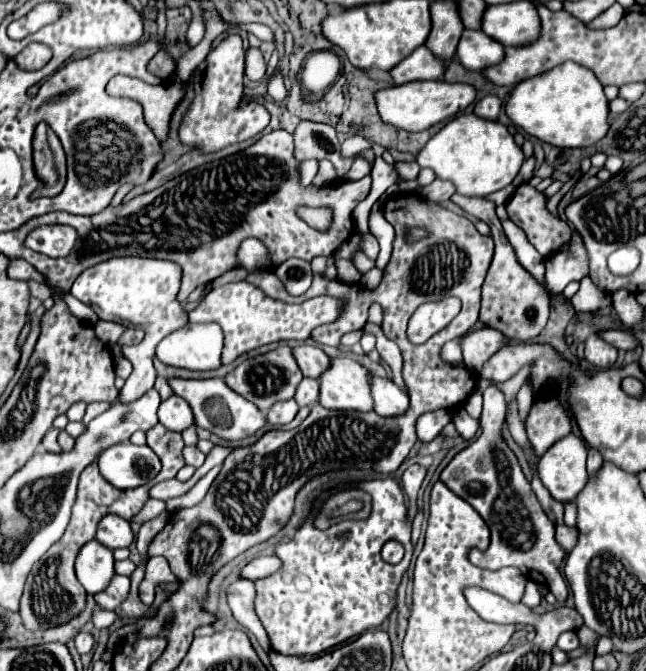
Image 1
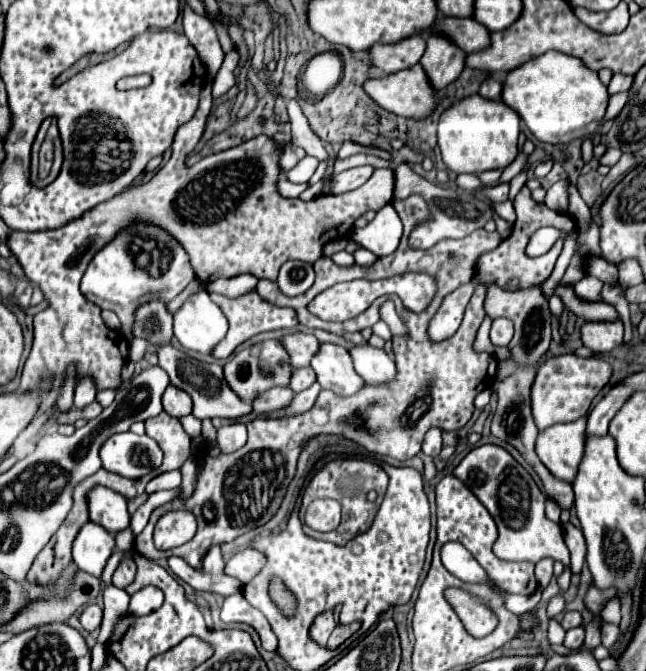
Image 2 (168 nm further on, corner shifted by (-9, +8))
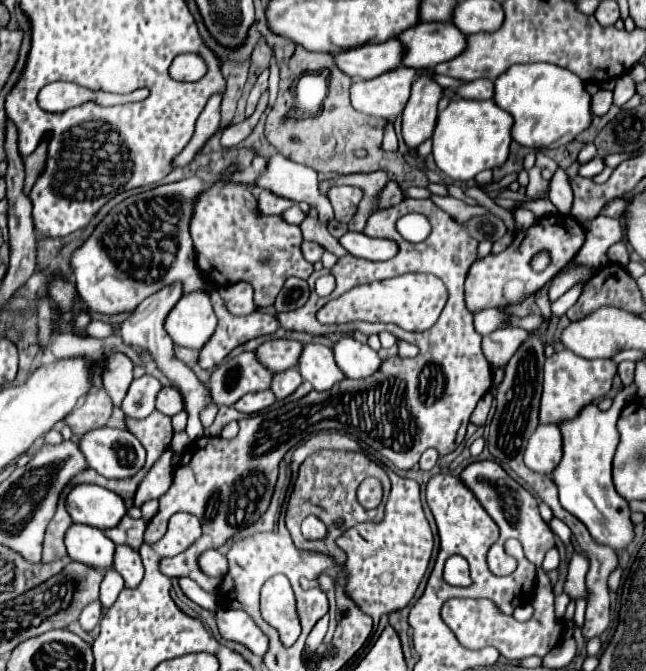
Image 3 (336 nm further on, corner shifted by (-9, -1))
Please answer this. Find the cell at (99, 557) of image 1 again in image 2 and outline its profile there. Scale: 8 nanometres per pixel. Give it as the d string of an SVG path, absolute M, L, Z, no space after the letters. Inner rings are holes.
M89 521L79 529L73 541L73 561L81 571L101 577L101 571L113 549L115 537L107 529L101 529L101 525L93 525Z

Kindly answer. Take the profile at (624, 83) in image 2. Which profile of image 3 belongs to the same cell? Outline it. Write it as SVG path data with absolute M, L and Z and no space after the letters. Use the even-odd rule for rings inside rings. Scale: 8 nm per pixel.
M601 88L601 90L593 96L593 112L595 112L595 116L607 114L609 108L611 108L611 104L613 104L613 92Z

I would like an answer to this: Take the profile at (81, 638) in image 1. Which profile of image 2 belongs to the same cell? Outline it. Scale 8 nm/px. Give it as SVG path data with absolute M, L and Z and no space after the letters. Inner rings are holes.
M95 603L83 607L83 611L79 613L79 621L85 627L85 631L89 631L89 633L101 625L101 617L103 617L103 609Z

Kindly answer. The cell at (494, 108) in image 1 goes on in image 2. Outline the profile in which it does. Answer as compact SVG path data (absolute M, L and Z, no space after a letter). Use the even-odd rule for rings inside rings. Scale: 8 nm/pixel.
M487 79L487 81L483 81L481 87L479 87L479 95L487 97L487 99L499 99L499 97L501 97L501 89L503 89L503 85L501 85L499 81Z

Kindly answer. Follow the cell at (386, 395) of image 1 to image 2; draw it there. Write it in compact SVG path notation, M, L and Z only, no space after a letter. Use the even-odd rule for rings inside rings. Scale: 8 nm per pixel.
M355 345L349 349L357 373L369 385L387 383L395 377L395 363L383 349L371 345Z

